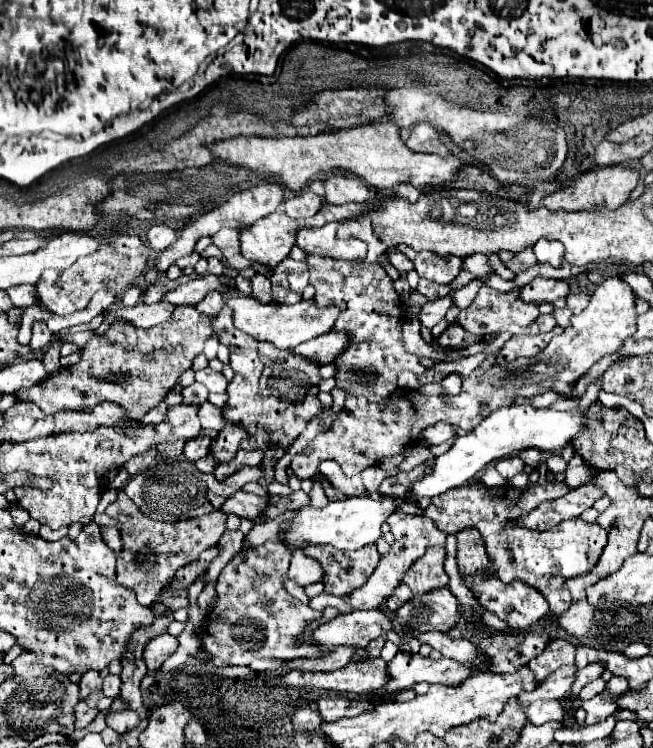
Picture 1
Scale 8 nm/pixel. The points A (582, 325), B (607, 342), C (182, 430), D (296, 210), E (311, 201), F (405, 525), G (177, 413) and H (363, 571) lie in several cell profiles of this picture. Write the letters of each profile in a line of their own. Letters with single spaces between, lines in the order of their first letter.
A B
C G
D E
F
H

